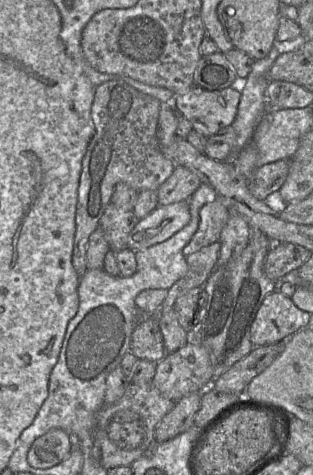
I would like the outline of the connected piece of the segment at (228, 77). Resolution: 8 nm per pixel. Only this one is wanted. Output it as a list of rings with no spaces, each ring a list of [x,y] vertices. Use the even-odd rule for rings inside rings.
[[[218,51],[201,56],[195,70],[193,82],[205,90],[222,90],[239,79],[225,57]]]

